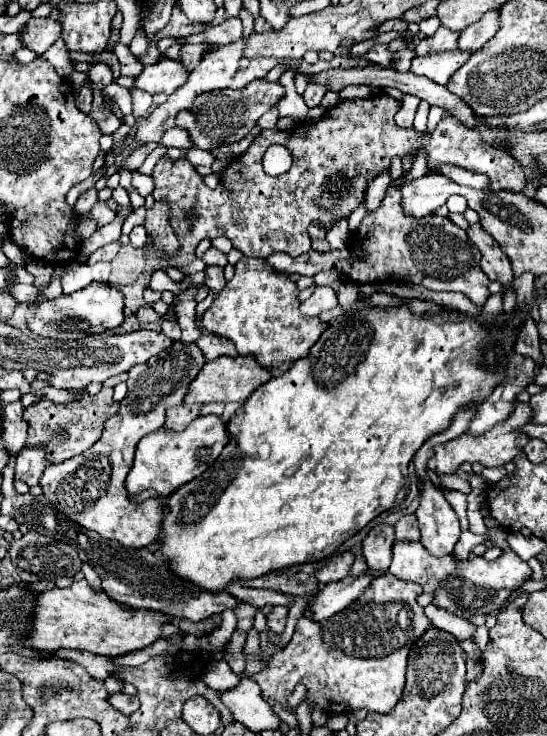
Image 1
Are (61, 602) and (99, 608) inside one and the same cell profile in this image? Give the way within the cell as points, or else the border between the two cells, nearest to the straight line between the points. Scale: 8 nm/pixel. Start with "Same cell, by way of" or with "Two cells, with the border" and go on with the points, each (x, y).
Same cell, by way of (80, 610)

